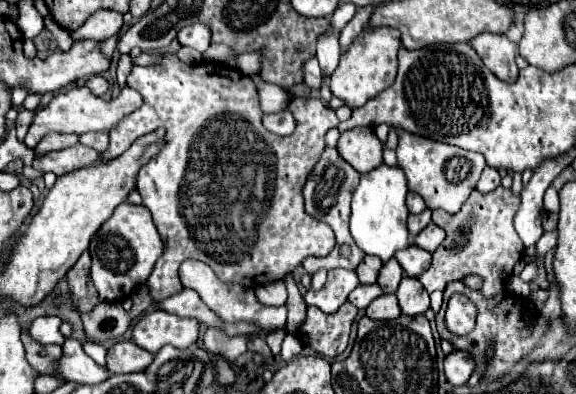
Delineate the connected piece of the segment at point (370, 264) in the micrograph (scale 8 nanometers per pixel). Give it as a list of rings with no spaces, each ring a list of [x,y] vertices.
[[[365,256],[363,262],[357,266],[357,276],[359,276],[359,282],[361,284],[373,284],[377,282],[377,276],[379,276],[379,270],[381,270],[381,260],[379,258],[369,258]]]

